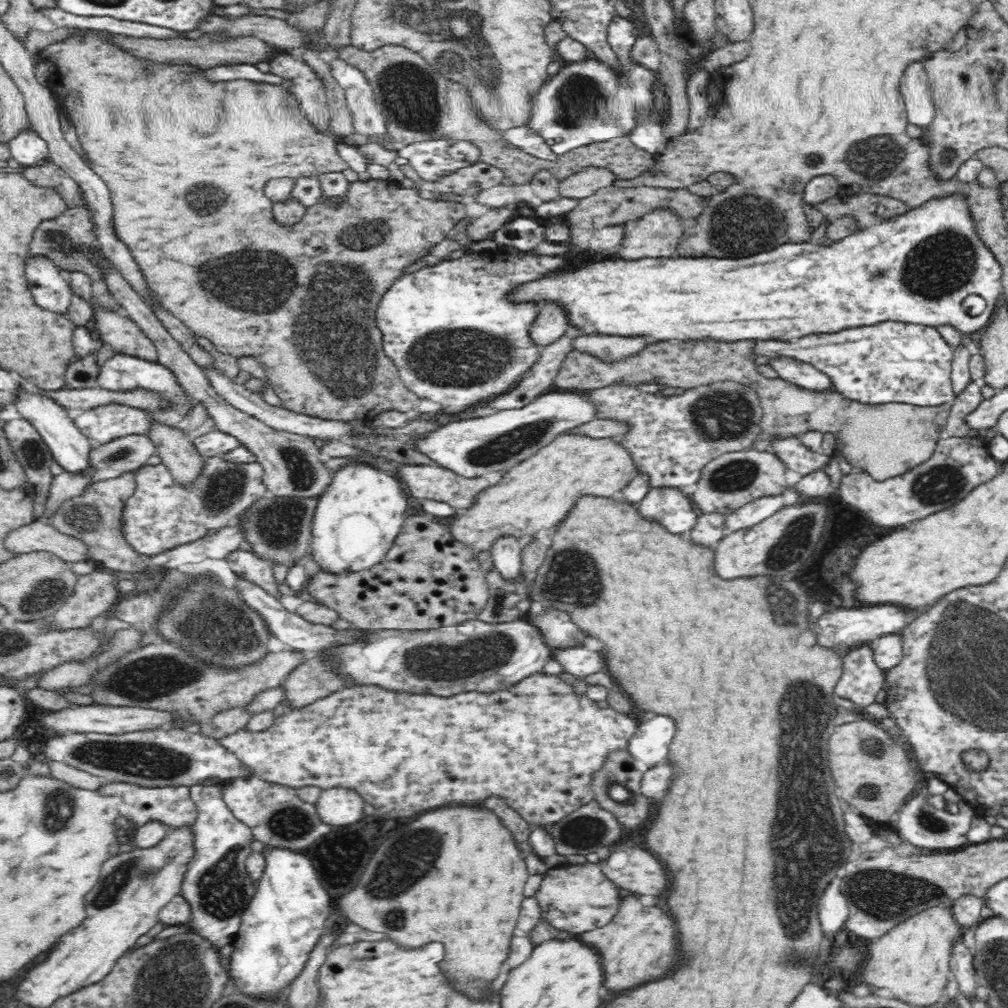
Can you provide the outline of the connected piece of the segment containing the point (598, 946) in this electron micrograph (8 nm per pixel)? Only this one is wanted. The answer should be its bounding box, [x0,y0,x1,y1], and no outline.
[578,896,678,992]

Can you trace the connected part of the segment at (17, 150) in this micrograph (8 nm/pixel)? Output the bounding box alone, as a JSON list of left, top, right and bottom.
[7,129,49,167]

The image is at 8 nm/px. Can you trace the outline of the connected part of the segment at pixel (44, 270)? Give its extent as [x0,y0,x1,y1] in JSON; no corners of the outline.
[25,254,73,316]

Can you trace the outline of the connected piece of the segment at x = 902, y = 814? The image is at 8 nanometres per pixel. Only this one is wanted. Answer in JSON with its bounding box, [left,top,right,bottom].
[893,776,976,850]

